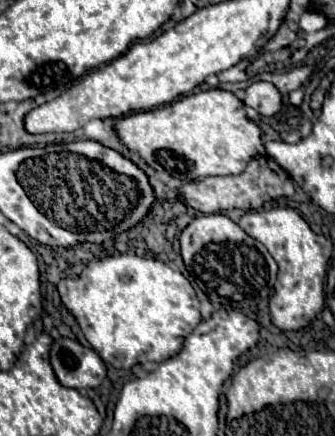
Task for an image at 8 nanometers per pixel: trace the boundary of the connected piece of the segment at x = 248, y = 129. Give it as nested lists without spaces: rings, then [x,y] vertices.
[[[223,89],[199,91],[151,111],[131,113],[117,121],[115,133],[119,141],[129,151],[135,151],[149,167],[153,167],[159,173],[169,173],[171,177],[181,181],[195,181],[209,175],[235,175],[245,169],[253,155],[265,155],[259,127],[245,117],[243,103],[233,93]]]

